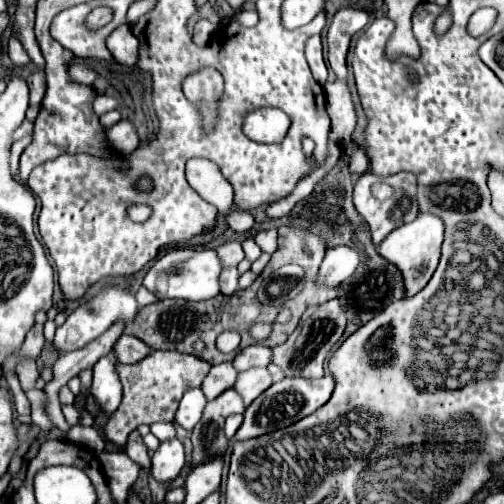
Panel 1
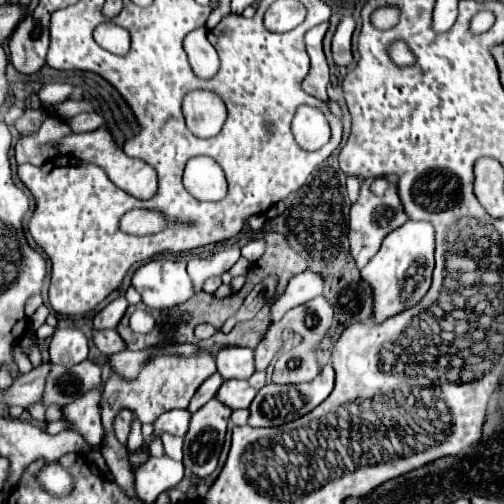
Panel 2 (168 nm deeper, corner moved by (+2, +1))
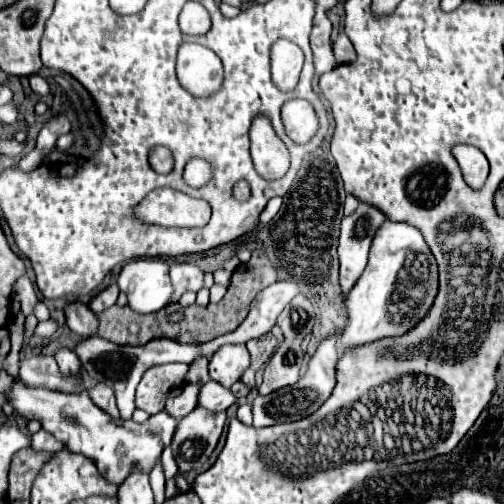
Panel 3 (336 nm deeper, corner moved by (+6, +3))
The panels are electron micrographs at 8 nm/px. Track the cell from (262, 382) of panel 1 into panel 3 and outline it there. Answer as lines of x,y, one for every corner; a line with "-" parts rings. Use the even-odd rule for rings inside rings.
208,381
202,385
202,393
198,397
198,405
210,409
210,411
226,411
230,405
236,403
236,395
216,381

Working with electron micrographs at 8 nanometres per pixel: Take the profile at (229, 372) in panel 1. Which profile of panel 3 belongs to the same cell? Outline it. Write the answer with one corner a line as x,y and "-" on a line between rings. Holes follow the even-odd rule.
188,383
186,389
182,389
182,393
178,397
174,397
174,401
170,401
170,405
166,405
166,411
174,419
182,419
184,415
188,415
198,405
200,387
202,387
202,383

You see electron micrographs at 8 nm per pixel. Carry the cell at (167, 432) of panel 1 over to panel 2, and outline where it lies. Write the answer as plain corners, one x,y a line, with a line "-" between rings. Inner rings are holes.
162,435
162,443
164,443
166,455
170,455
170,459
178,459
178,461
182,461
182,439
180,439
180,437

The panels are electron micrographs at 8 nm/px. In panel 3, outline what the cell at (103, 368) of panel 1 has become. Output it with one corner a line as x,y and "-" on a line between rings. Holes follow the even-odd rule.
18,383
8,391
8,399
10,403
14,403
16,411
22,417
38,419
42,423
42,429
60,439
72,453
82,453
84,457
90,457
98,465
98,471
104,473
104,477
116,485
120,485
134,471
150,473
162,449
172,443
178,425
176,419
166,411
152,415
146,423
116,423
112,417
108,417
102,409
98,409
92,403
88,391
82,391
80,395
64,395
46,389
22,387
22,383

